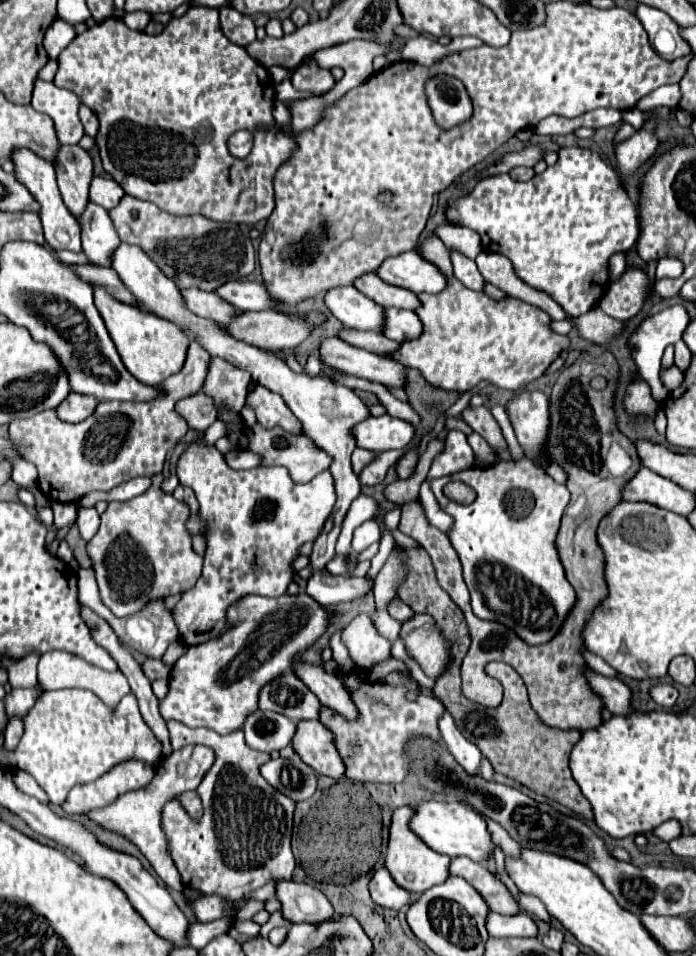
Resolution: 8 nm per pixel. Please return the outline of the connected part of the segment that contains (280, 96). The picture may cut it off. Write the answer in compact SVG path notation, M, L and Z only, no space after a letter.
M283 80L279 86L277 86L277 100L281 102L287 102L287 100L297 100L303 98L309 98L315 96L312 92L297 92L289 80Z

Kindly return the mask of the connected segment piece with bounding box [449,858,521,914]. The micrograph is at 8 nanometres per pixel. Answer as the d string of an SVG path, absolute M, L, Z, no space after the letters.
M453 858L449 866L451 876L461 876L465 878L489 904L489 908L497 914L519 914L521 908L509 888L489 872L485 864L477 864L469 858Z

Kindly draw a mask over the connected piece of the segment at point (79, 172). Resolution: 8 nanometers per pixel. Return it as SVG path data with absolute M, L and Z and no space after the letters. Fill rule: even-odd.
M61 146L55 158L57 182L65 206L77 218L89 204L89 180L93 178L93 162L81 146Z

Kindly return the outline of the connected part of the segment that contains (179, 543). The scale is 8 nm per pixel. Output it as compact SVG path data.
M155 474L151 478L151 486L141 496L135 496L127 502L109 502L107 510L101 514L101 526L97 534L89 540L87 552L93 560L99 592L103 604L115 614L115 616L131 616L133 612L139 612L149 600L157 596L169 596L187 592L195 586L195 582L201 576L203 556L195 554L191 548L191 536L185 532L185 520L189 516L189 506L181 500L175 500L171 494L163 492L163 474Z

